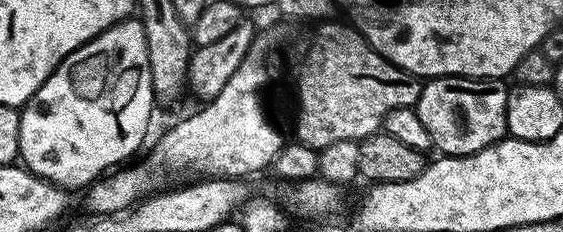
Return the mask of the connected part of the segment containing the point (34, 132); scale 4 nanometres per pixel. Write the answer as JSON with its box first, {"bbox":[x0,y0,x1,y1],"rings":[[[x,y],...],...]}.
{"bbox":[19,19,154,189],"rings":[[[139,19],[119,20],[65,56],[50,78],[46,78],[44,85],[23,105],[20,112],[19,159],[23,167],[35,176],[60,188],[87,189],[109,170],[133,159],[131,156],[144,144],[144,135],[152,120],[152,108],[154,101],[150,62],[146,54],[146,34]]]}

